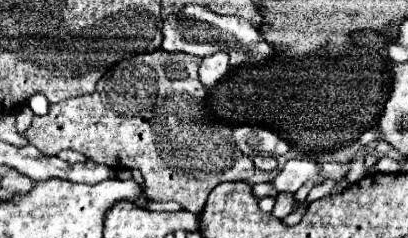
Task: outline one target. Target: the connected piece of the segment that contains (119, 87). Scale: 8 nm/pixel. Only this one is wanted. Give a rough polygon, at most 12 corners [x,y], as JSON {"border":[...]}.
{"border":[[197,56],[115,64],[35,116],[43,154],[139,168],[199,214],[253,176],[205,114]]}

